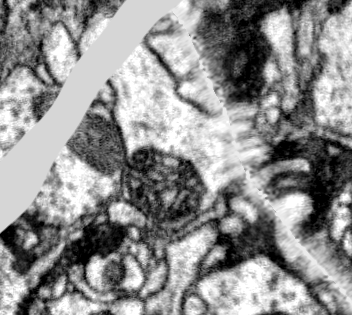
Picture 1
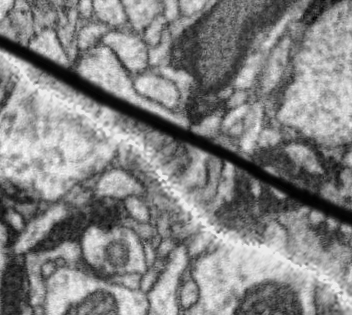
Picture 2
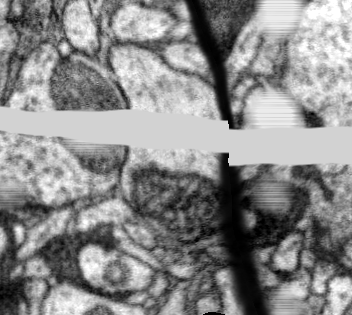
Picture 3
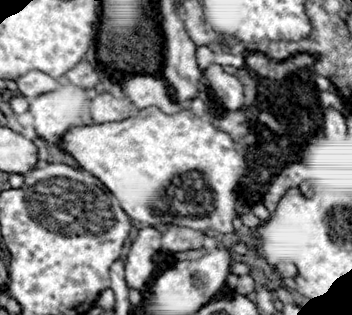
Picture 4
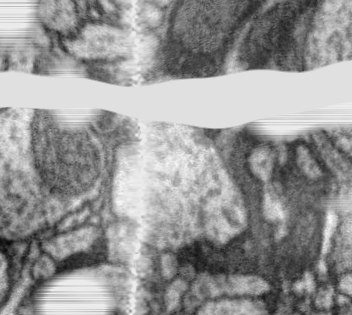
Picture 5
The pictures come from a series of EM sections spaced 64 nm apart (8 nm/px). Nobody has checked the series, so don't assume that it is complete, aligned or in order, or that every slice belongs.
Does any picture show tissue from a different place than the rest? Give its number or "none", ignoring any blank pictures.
none

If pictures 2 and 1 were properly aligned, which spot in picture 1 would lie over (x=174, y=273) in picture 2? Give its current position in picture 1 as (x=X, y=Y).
(x=175, y=291)

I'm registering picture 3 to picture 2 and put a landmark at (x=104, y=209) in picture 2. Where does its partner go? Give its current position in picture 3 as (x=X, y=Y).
(x=102, y=231)

